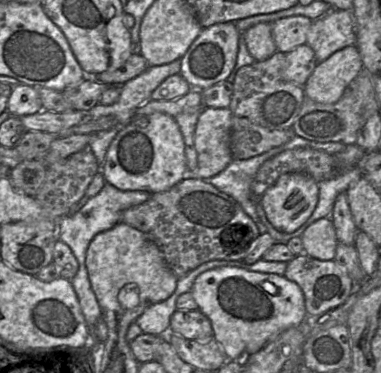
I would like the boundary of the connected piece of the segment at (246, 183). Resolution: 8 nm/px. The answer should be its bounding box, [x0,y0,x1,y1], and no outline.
[205,136,346,234]

